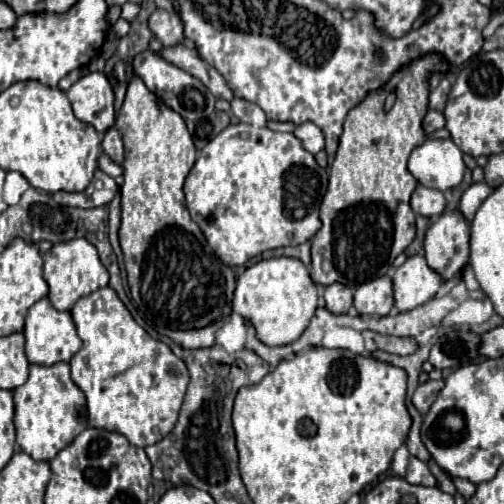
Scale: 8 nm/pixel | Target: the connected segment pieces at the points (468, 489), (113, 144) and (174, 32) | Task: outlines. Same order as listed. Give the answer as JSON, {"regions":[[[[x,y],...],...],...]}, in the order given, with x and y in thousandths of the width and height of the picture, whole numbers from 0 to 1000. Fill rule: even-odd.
{"regions":[[[[897,946],[897,954],[901,954],[901,962],[905,962],[909,978],[917,978],[925,990],[929,990],[929,986],[937,986],[937,978],[944,974],[944,962],[940,962],[940,958],[933,958],[933,954],[925,954],[925,950]]],[[[226,252],[206,264],[202,296],[206,296],[206,304],[210,304],[226,323],[242,327],[242,319],[246,319],[246,288],[242,288],[238,264],[234,264]]],[[[310,18],[294,38],[294,54],[325,93],[341,93],[365,81],[365,54],[357,50],[357,34],[349,26]]]]}

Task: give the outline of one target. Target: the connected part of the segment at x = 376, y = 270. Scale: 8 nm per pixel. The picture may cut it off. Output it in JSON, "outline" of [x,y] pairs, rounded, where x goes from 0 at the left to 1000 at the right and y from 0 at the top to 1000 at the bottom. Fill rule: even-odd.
{"outline":[[[873,105],[829,113],[690,220],[675,292],[655,331],[651,379],[635,407],[639,450],[619,470],[615,546],[627,562],[679,562],[706,573],[722,558],[766,546],[786,506],[817,482],[825,431],[813,415],[813,387],[829,359],[806,327],[817,296],[845,280],[837,236],[849,220],[853,149],[885,149],[893,137]],[[782,177],[786,200],[774,220],[762,220],[766,192]]]}

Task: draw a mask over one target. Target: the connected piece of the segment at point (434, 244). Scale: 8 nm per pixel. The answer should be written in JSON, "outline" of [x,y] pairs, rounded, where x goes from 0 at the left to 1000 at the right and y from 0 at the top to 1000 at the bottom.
{"outline":[[[909,415],[881,419],[845,454],[841,506],[849,526],[873,542],[877,554],[909,546],[929,522],[929,466],[933,446]]]}

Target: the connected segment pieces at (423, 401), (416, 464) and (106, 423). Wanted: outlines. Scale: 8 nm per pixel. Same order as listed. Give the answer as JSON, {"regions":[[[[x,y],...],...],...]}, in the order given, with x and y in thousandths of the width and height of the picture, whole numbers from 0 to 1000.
{"regions":[[[[845,756],[845,760],[837,760],[837,764],[825,772],[817,796],[821,796],[825,812],[829,812],[837,823],[849,819],[853,804],[865,796],[865,788],[869,788],[869,780],[873,780],[877,768],[881,768],[877,756]]],[[[813,907],[810,935],[806,935],[806,954],[817,958],[817,962],[849,962],[849,966],[865,962],[865,950],[853,938],[849,923],[841,915],[833,915],[829,907]]],[[[222,569],[159,589],[139,621],[163,673],[163,692],[139,716],[143,756],[175,792],[179,843],[242,859],[270,887],[321,875],[345,851],[369,784],[373,732],[365,716],[266,637]]]]}

